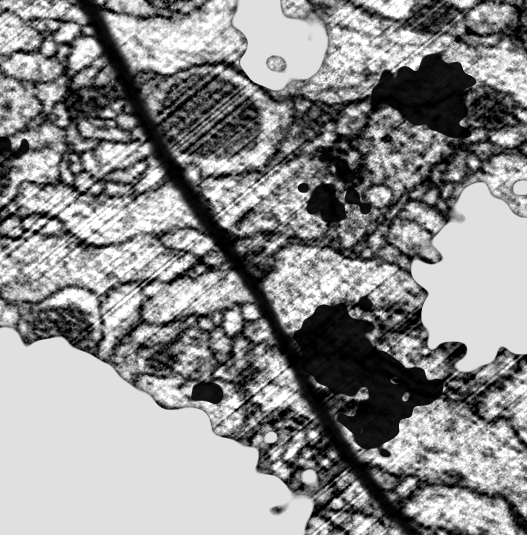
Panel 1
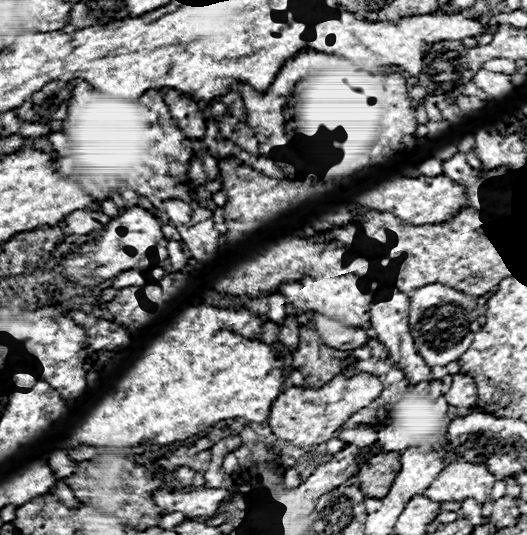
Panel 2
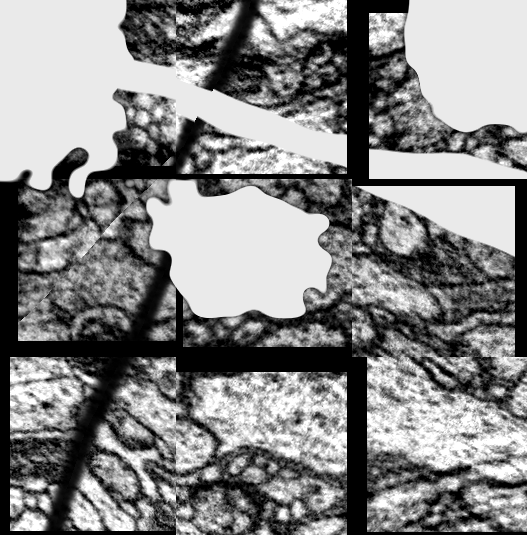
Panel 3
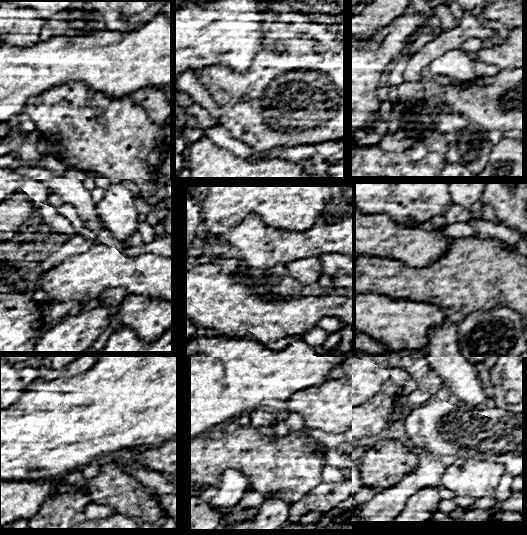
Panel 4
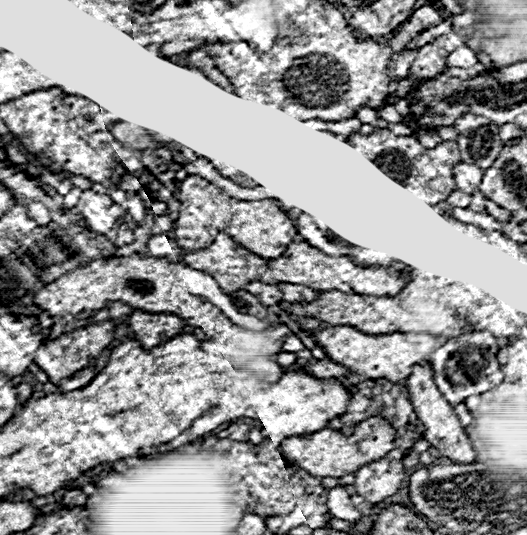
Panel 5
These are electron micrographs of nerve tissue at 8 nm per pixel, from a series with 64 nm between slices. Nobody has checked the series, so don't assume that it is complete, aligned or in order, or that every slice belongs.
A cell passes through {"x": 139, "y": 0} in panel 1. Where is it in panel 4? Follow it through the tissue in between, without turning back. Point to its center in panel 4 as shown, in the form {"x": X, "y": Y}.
{"x": 381, "y": 11}

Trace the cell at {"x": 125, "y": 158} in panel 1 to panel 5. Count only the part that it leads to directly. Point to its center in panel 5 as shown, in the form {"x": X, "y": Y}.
{"x": 466, "y": 176}

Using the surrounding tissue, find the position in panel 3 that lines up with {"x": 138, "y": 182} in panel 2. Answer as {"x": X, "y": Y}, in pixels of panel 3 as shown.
{"x": 443, "y": 132}

